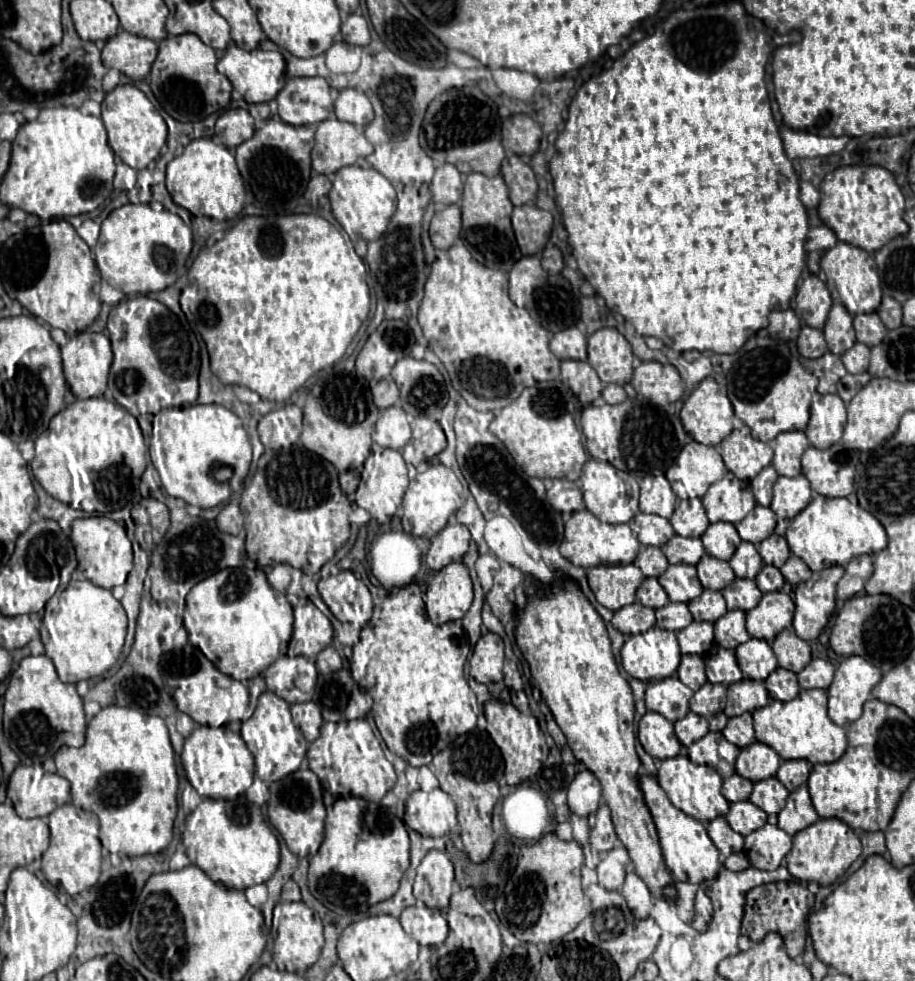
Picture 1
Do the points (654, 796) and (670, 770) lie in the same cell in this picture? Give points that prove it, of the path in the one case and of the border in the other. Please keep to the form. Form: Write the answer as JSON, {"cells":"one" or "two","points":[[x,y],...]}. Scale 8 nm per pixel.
{"cells":"two","points":[[655,778],[659,786],[667,793],[669,800],[671,800],[675,808],[679,808],[687,816],[707,824]]}

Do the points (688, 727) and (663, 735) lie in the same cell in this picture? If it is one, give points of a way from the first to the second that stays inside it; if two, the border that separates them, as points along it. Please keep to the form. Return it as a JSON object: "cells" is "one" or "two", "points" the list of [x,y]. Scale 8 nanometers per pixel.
{"cells":"two","points":[[674,723],[675,734],[677,735],[677,738],[679,738],[681,744],[685,748]]}

